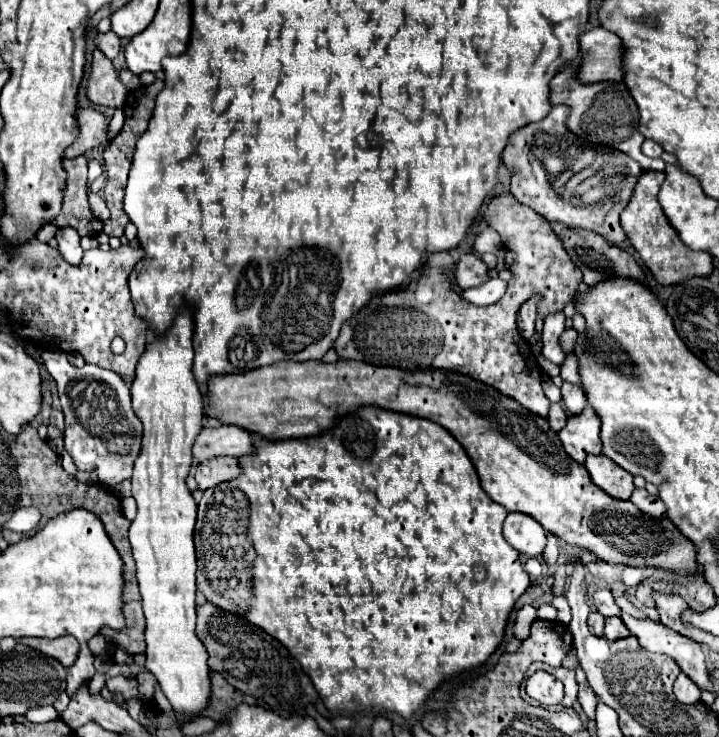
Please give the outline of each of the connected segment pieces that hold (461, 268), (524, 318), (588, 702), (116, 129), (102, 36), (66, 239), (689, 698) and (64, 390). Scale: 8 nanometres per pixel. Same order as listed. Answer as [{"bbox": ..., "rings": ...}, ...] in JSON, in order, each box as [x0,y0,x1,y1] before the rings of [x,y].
[{"bbox":[455,253,487,289],"rings":[[[473,253],[463,255],[455,265],[455,279],[461,289],[469,289],[487,281],[487,265]]]},{"bbox":[519,295,539,339],"rings":[[[533,295],[533,299],[529,299],[523,307],[521,307],[521,313],[519,313],[519,333],[523,335],[523,339],[531,339],[533,337],[533,333],[535,333],[535,317],[537,317],[537,313],[535,313],[535,305],[537,305],[537,299],[539,297],[535,297]]]},{"bbox":[577,667,597,719],"rings":[[[577,667],[577,683],[579,683],[579,703],[581,703],[583,711],[585,711],[585,715],[587,715],[589,719],[593,719],[593,717],[595,717],[597,697],[595,697],[595,693],[591,691],[591,687],[589,687],[589,683],[587,683],[581,667]]]},{"bbox":[109,109,125,138],"rings":[[[116,109],[109,123],[109,135],[114,138],[123,128],[125,113],[123,109]]]},{"bbox":[95,31,121,59],"rings":[[[107,31],[107,33],[97,33],[95,43],[97,43],[97,47],[103,51],[103,55],[105,55],[105,57],[109,57],[109,59],[117,57],[117,53],[121,51],[119,37],[117,37],[113,31]]]},{"bbox":[55,229,83,265],"rings":[[[59,229],[55,239],[59,241],[59,251],[63,255],[63,259],[71,265],[79,265],[83,259],[83,249],[79,245],[79,233],[75,229]]]},{"bbox":[675,673,701,703],"rings":[[[679,673],[679,677],[675,679],[675,697],[681,701],[681,703],[697,703],[701,699],[701,689],[683,673]]]},{"bbox":[41,351,143,485],"rings":[[[43,351],[41,363],[55,379],[61,411],[65,415],[65,451],[73,457],[79,471],[95,473],[101,483],[119,485],[131,479],[133,463],[139,455],[143,425],[131,407],[131,391],[127,383],[113,371],[85,365],[81,369],[69,365],[67,353]]]}]

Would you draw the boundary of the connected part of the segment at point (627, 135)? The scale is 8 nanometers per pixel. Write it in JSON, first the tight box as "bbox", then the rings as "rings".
{"bbox":[549,67,665,171],"rings":[[[567,67],[565,73],[557,73],[551,83],[549,83],[549,101],[553,105],[567,105],[569,107],[569,117],[567,117],[567,129],[575,133],[577,137],[593,143],[593,145],[605,145],[617,151],[627,153],[635,161],[641,163],[643,169],[651,171],[663,171],[665,163],[657,159],[649,159],[641,153],[641,143],[643,137],[639,135],[639,111],[625,89],[623,83],[593,83],[593,85],[583,85],[575,81],[575,67]]]}

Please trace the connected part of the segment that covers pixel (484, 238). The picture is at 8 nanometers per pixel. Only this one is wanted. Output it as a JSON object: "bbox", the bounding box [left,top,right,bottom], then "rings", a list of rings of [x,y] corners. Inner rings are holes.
{"bbox":[473,227,501,255],"rings":[[[487,227],[483,233],[477,235],[473,247],[475,247],[475,251],[479,255],[483,255],[483,253],[497,253],[497,251],[501,251],[501,239],[491,227]]]}

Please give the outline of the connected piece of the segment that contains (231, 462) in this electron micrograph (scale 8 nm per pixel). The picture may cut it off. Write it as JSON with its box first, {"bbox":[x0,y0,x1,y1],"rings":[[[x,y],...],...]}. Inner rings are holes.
{"bbox":[195,457,239,491],"rings":[[[215,457],[215,459],[203,461],[197,467],[195,481],[197,481],[197,489],[205,491],[209,487],[215,487],[221,481],[235,479],[237,475],[239,475],[239,465],[235,457]]]}

